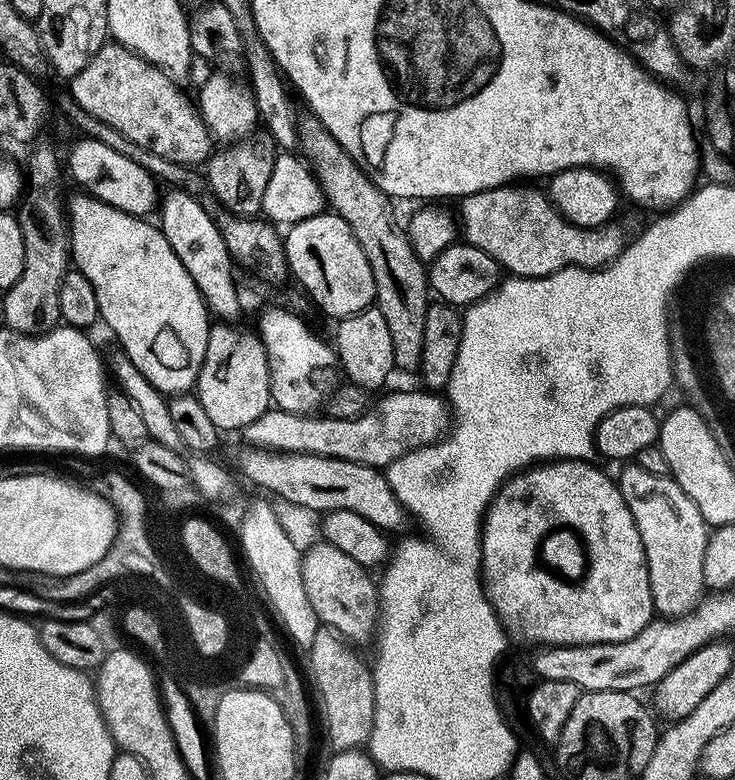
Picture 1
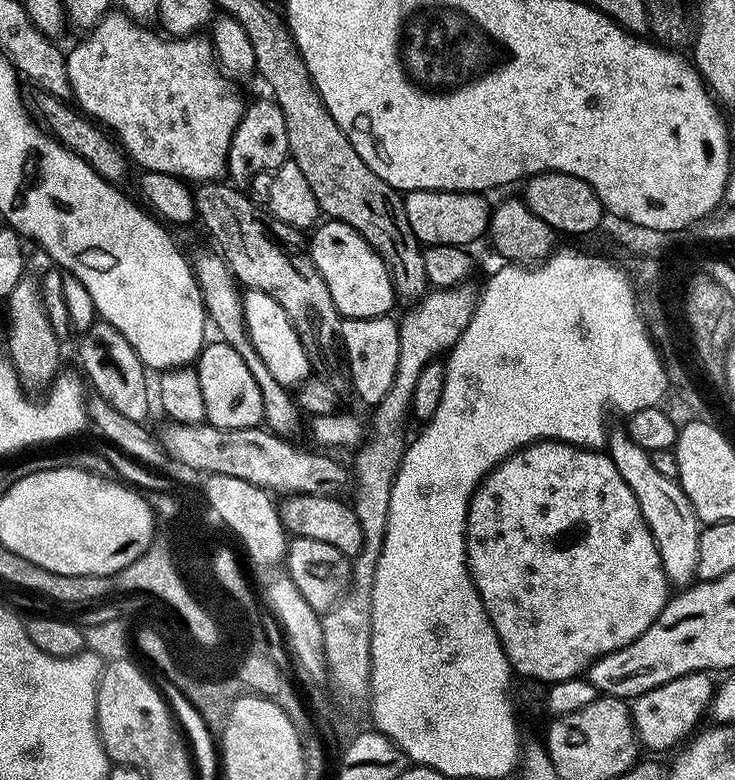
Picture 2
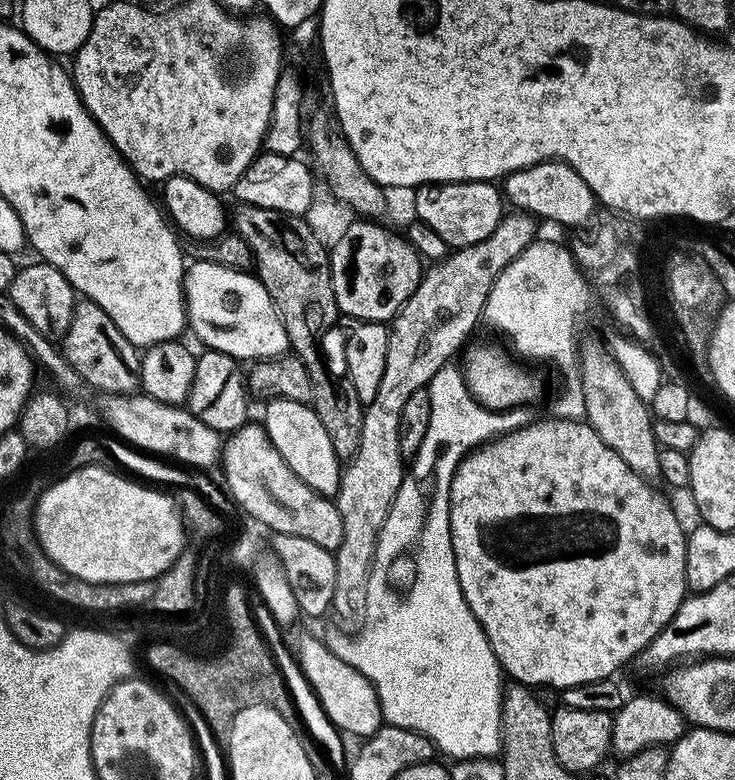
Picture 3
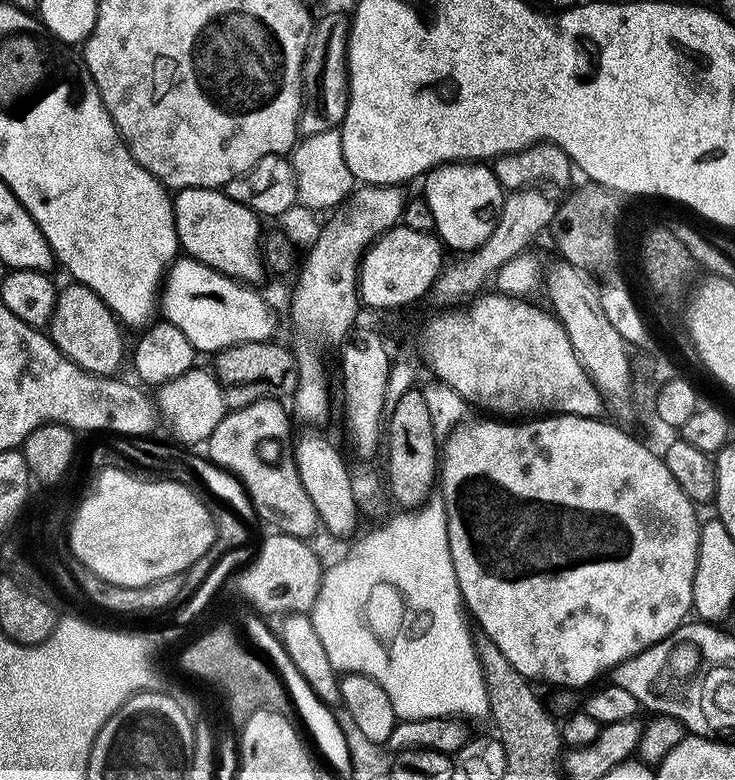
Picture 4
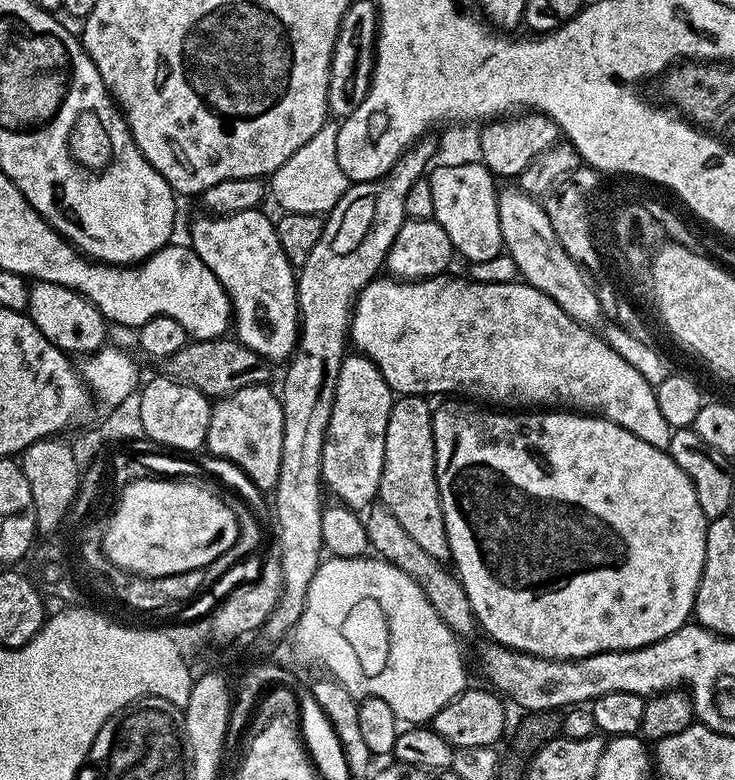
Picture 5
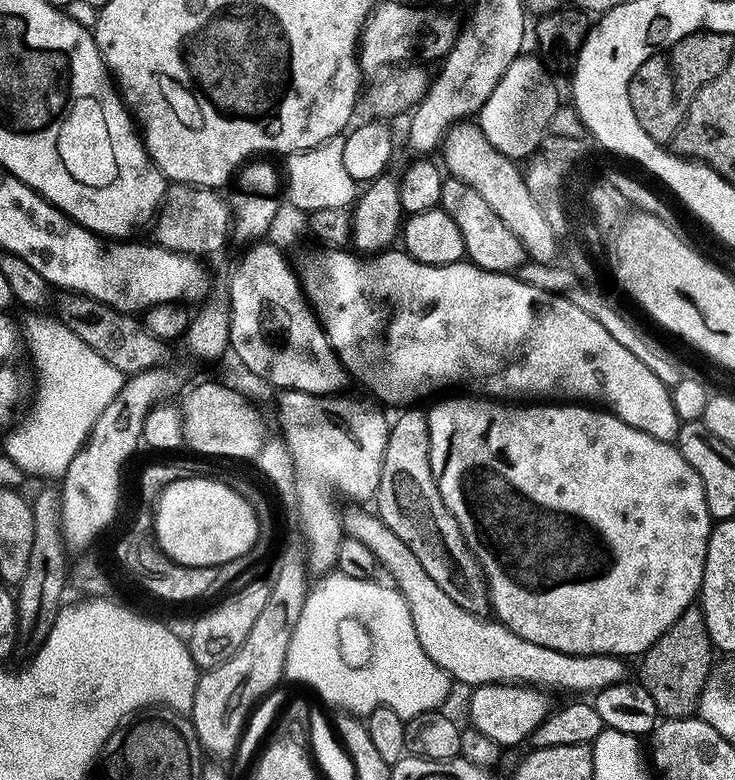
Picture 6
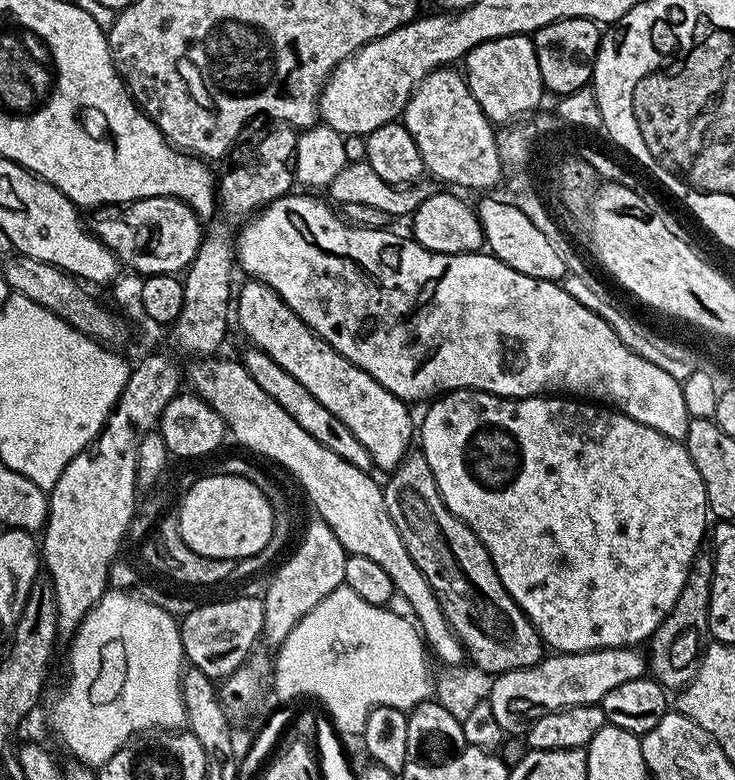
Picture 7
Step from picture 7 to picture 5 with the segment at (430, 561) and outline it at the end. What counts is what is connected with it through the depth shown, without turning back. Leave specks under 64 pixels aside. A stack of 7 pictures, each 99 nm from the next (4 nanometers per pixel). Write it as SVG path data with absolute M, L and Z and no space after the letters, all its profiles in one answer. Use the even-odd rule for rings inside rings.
M397 395L392 402L390 418L386 422L386 454L380 479L379 503L388 508L390 514L396 517L399 525L414 542L430 556L444 562L449 559L448 539L446 538L446 522L440 501L440 491L436 481L436 447L434 446L434 430L432 429L433 405L423 396Z

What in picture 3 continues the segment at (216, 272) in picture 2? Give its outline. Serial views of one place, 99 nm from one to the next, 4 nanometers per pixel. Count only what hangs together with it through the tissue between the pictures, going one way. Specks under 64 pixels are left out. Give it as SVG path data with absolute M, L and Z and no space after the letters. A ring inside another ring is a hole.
M272 398L265 404L268 405L264 408L262 423L268 431L268 441L276 447L278 454L282 454L290 470L294 470L294 474L298 474L298 478L306 482L306 486L323 496L335 497L340 488L342 461L336 455L334 442L330 442L330 434L326 434L311 403Z

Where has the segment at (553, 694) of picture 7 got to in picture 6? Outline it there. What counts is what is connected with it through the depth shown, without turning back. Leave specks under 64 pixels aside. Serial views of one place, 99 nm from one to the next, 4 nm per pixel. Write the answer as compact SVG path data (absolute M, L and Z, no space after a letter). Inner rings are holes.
M482 684L471 689L468 719L471 727L480 731L494 743L520 744L531 737L536 727L553 711L549 693L526 684Z

